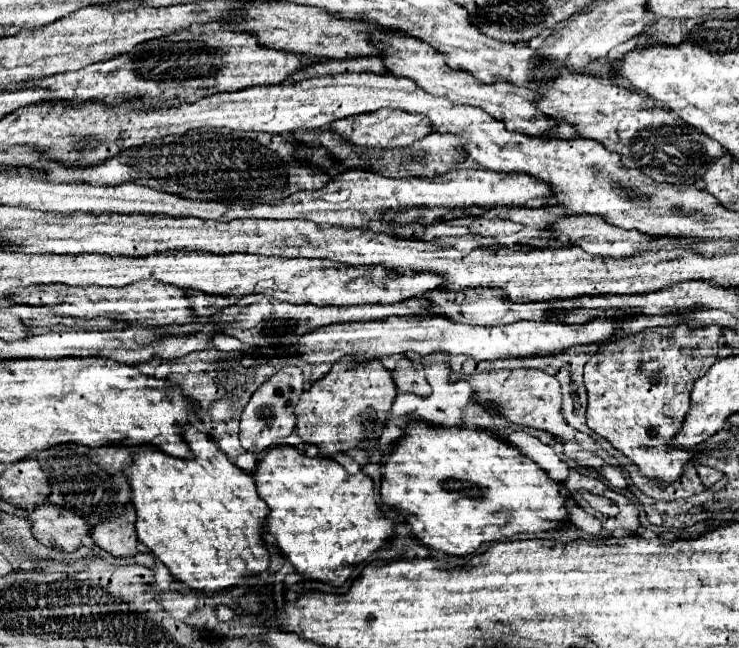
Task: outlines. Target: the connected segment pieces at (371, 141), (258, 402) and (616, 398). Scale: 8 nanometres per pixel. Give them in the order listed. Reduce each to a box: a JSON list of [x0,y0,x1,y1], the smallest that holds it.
[[332,109,432,147],[240,365,304,453],[584,325,720,483]]

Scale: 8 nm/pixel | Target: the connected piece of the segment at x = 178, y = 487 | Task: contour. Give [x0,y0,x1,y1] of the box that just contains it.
[126,425,270,595]

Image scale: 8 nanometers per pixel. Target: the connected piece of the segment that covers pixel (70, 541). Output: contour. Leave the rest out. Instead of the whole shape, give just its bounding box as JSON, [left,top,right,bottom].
[30,505,90,553]

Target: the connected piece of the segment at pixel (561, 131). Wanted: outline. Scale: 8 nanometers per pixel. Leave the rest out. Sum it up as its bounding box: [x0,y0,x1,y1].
[554,121,578,139]

